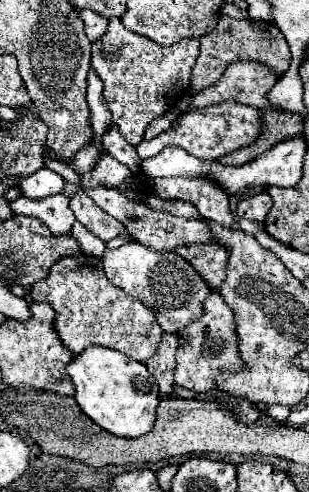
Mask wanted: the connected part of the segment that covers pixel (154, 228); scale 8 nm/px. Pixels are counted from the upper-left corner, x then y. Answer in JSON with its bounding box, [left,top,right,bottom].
[82,188,218,250]

